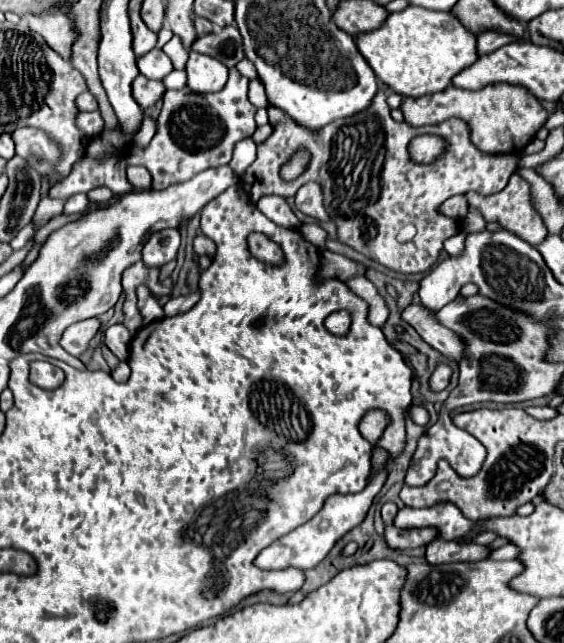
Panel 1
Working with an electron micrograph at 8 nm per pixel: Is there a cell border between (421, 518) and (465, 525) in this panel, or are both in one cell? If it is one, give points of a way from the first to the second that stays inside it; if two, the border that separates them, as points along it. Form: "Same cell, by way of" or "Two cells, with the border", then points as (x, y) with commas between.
Same cell, by way of (458, 518)

